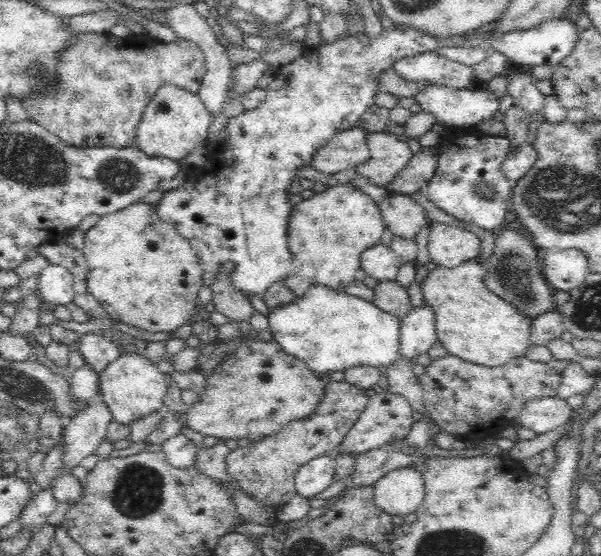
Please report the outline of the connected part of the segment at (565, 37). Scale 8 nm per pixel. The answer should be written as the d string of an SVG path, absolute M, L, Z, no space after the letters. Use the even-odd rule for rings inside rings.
M551 18L542 24L533 26L528 30L516 30L506 32L506 34L491 34L491 32L471 34L467 41L474 48L483 49L489 54L498 51L502 52L509 58L510 64L526 64L526 66L547 65L552 68L554 65L560 64L563 58L566 58L578 42L578 34L580 29L577 24L571 22L570 19Z

